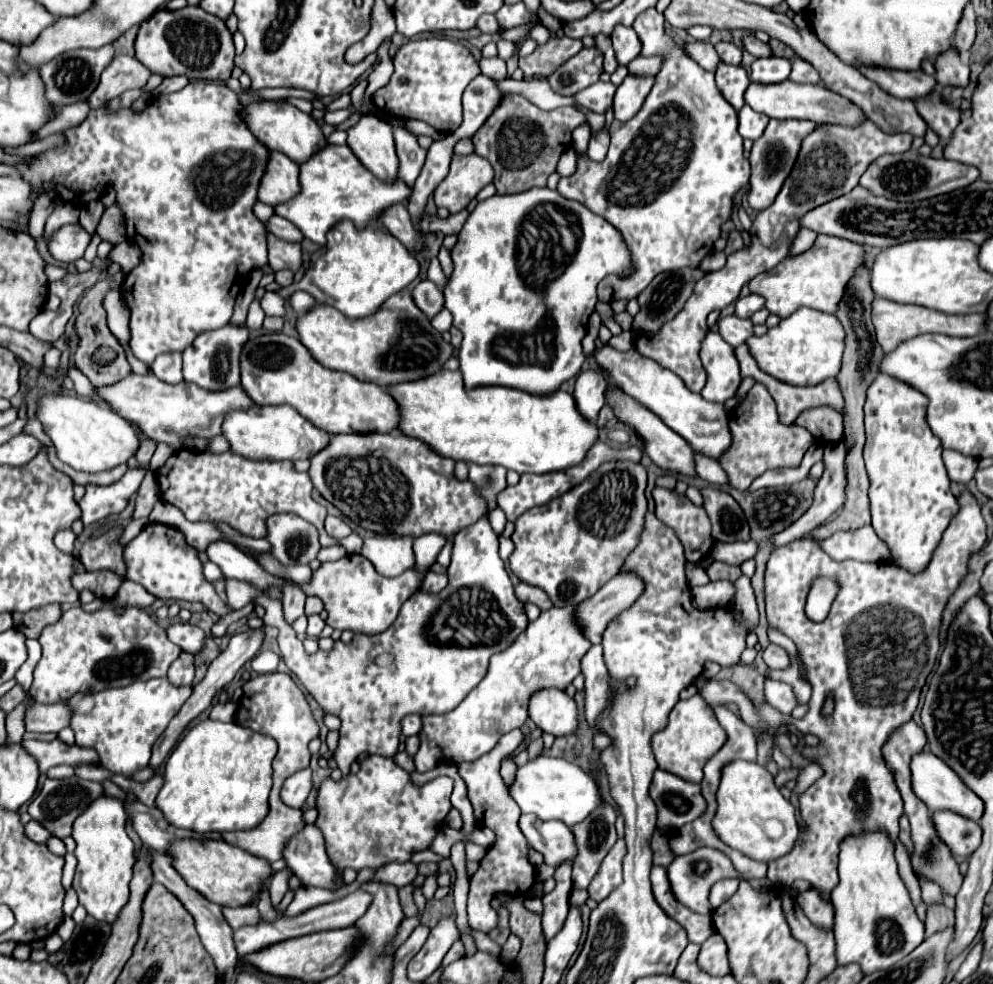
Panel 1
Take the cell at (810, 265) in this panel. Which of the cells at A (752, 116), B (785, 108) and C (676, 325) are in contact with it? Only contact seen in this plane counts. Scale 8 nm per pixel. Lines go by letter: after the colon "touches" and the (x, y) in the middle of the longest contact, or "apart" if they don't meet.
A: apart
B: apart
C: touches (768, 270)

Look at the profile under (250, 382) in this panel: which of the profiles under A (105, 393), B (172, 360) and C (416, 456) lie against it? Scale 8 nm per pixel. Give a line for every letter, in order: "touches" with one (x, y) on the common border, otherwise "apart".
A: touches (247, 394)
B: apart
C: touches (363, 432)

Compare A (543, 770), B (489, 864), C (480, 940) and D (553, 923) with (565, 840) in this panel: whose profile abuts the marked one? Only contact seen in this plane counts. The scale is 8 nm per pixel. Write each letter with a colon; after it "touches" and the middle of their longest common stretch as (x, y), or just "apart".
A: touches (548, 820)
B: touches (521, 832)
C: apart
D: touches (562, 862)

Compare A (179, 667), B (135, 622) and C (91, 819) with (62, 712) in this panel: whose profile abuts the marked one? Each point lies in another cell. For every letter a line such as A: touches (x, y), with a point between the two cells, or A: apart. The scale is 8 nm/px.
A: apart
B: touches (49, 704)
C: apart

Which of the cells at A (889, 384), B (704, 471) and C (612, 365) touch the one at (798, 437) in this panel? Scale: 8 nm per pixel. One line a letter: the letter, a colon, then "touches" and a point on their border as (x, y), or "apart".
A: apart
B: touches (723, 470)
C: touches (730, 436)

